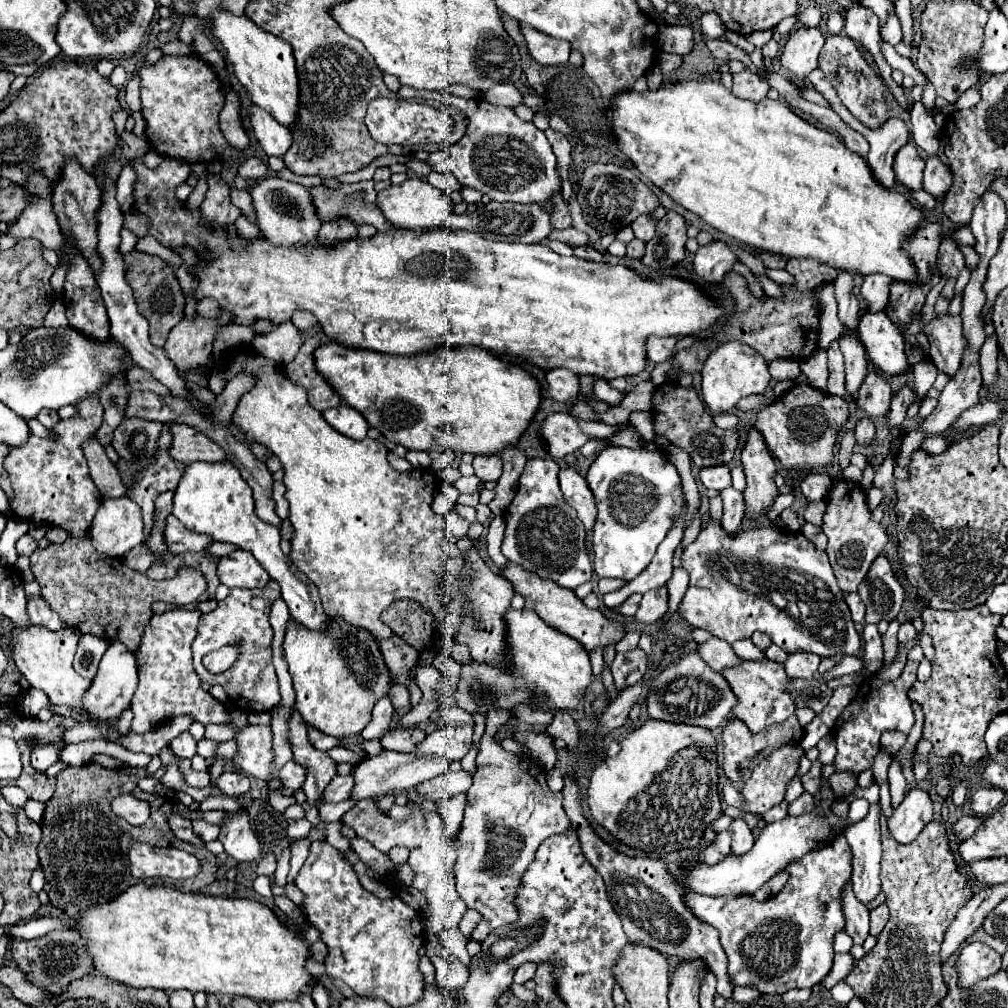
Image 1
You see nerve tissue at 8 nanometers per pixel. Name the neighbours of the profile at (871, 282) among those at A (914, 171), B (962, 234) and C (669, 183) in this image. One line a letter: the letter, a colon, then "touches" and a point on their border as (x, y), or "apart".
A: apart
B: apart
C: touches (880, 273)

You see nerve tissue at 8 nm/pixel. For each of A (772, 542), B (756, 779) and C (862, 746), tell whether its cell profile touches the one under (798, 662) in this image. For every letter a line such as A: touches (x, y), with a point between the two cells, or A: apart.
A: touches (806, 651)
B: apart
C: apart

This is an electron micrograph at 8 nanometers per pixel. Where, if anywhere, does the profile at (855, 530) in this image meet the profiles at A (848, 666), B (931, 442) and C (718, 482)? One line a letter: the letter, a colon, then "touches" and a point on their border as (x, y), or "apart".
A: apart
B: apart
C: apart

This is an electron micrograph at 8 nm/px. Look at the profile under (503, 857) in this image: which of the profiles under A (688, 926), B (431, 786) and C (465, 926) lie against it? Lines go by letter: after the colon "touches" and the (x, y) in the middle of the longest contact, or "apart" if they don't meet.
A: touches (565, 810)
B: touches (470, 783)
C: touches (477, 911)

